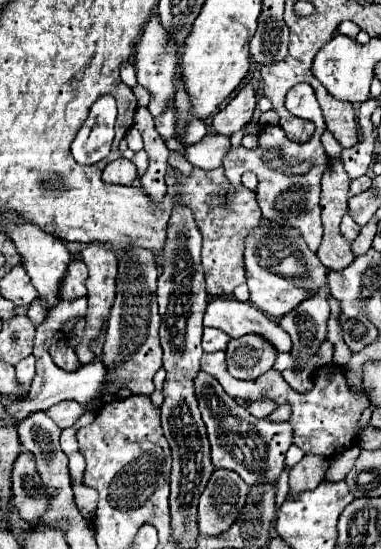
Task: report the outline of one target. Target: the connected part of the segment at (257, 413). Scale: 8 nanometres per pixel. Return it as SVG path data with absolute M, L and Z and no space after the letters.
M253 401L249 403L245 409L253 415L253 417L267 417L271 413L271 409L275 409L277 405L271 401Z

